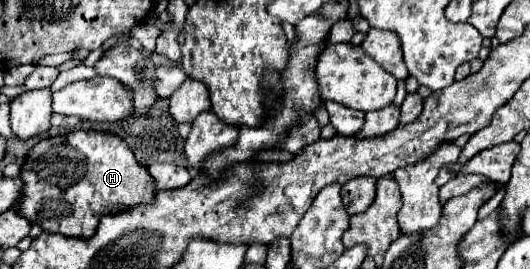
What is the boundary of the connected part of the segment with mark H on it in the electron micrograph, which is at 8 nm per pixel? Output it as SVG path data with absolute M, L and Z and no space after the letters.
M74 130L70 134L38 142L28 152L20 178L24 180L24 194L18 204L18 212L30 222L42 226L44 232L56 232L72 238L92 238L102 216L116 214L120 210L124 212L138 204L148 204L156 194L152 176L136 162L128 144L116 134L96 130Z

